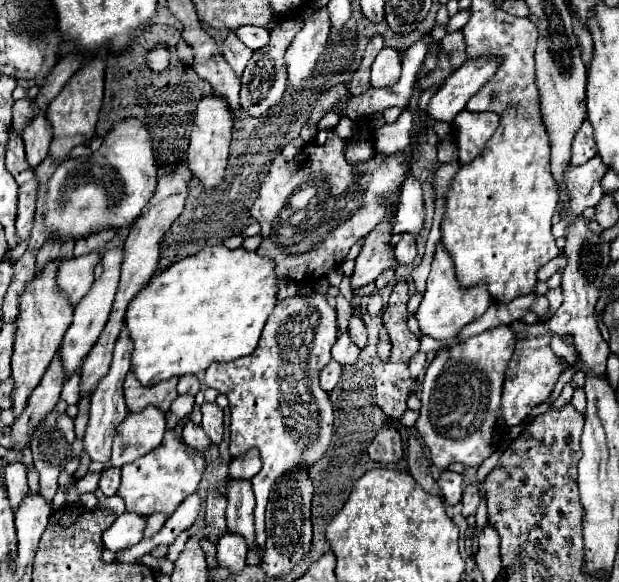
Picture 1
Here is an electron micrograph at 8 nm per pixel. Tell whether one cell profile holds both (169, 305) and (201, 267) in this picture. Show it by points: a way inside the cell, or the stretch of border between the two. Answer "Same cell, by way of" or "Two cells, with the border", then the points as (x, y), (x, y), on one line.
Same cell, by way of (178, 300)

